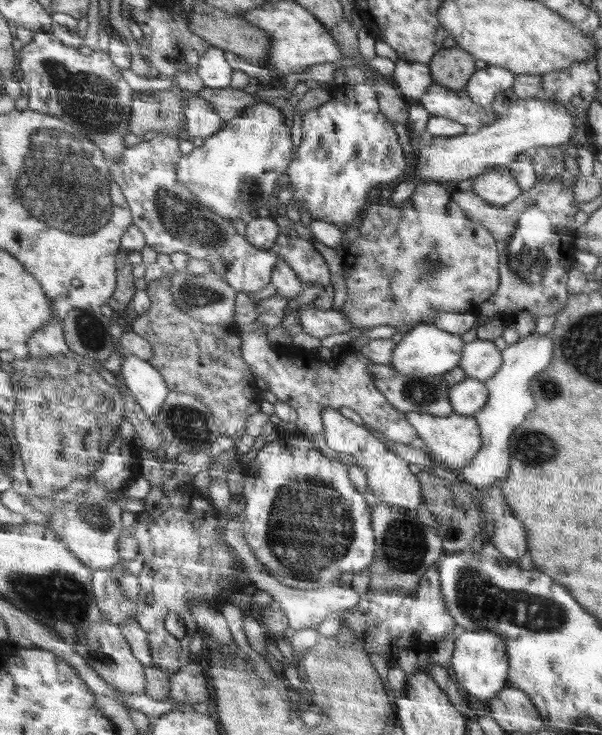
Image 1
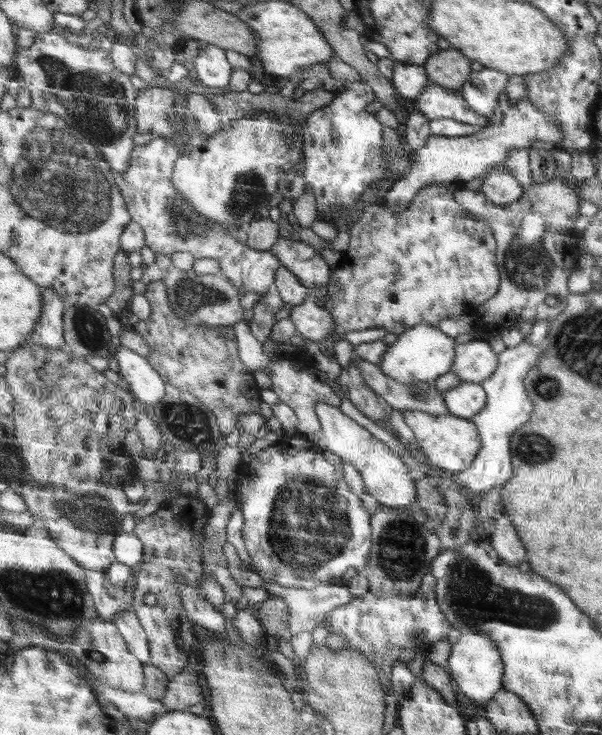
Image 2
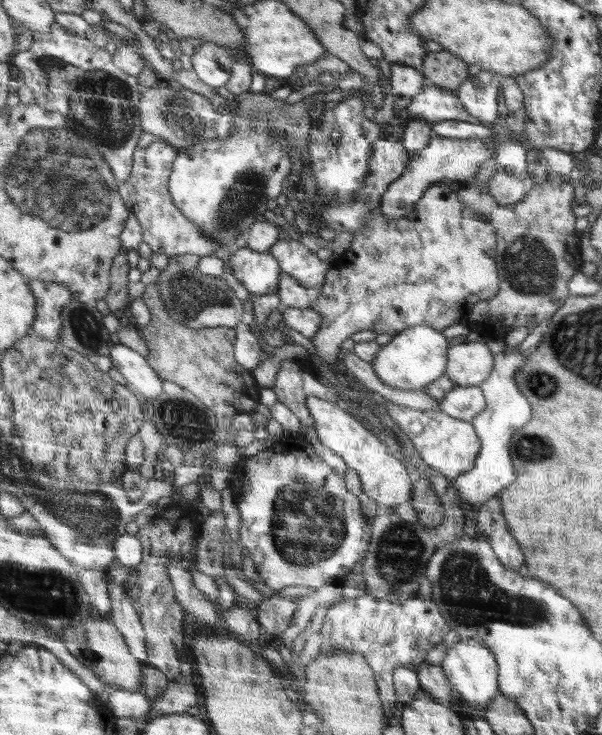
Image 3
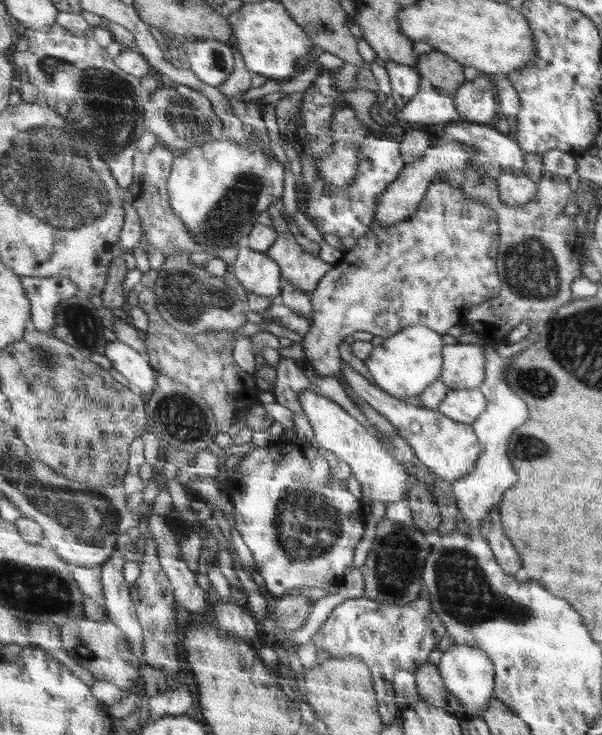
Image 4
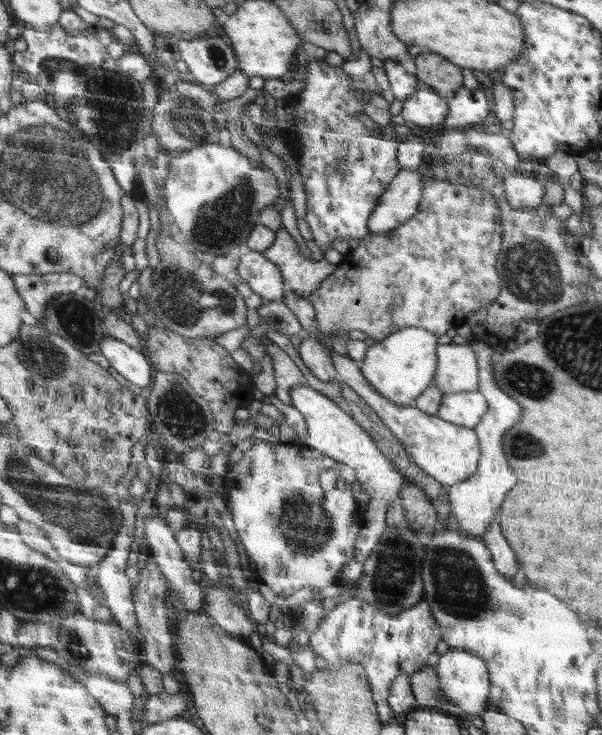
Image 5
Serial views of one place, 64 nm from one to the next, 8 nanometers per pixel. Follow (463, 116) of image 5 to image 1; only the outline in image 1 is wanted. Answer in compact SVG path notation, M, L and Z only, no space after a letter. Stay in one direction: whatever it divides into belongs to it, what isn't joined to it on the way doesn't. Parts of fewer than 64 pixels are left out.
M487 65L483 69L477 69L464 92L470 95L474 105L490 107L498 93L507 94L513 88L516 78L517 76L507 68Z

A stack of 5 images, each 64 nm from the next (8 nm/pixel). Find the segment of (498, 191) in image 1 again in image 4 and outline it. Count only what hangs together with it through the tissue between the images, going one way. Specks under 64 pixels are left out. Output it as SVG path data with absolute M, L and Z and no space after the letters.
M503 171L495 178L499 197L510 206L524 206L532 202L537 193L537 183L522 173Z

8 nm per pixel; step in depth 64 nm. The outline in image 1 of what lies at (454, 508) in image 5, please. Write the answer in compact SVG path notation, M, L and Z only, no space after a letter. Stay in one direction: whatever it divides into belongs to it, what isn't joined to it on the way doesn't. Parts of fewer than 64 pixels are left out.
M532 332L531 335L512 345L508 345L501 354L504 356L502 366L497 370L492 378L484 383L489 389L488 404L478 413L473 415L477 419L477 425L481 429L481 438L484 440L483 448L476 457L465 468L459 469L459 476L466 483L477 489L488 489L492 484L497 484L507 477L508 462L510 462L510 452L508 452L508 442L515 429L523 424L526 416L534 410L534 397L529 389L529 382L533 376L542 374L547 366L552 364L553 355L553 334L539 335Z

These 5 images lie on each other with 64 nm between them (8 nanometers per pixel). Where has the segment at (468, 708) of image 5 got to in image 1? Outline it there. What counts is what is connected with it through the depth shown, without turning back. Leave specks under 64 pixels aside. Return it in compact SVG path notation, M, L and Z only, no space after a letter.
M491 630L464 631L455 639L451 665L457 682L468 695L476 699L492 700L508 686L509 657L505 638Z

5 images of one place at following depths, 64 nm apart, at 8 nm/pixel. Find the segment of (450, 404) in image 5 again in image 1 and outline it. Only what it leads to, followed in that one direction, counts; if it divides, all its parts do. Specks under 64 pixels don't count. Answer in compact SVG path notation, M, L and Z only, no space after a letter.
M466 377L449 388L448 398L454 413L470 416L488 404L489 389L484 381Z

